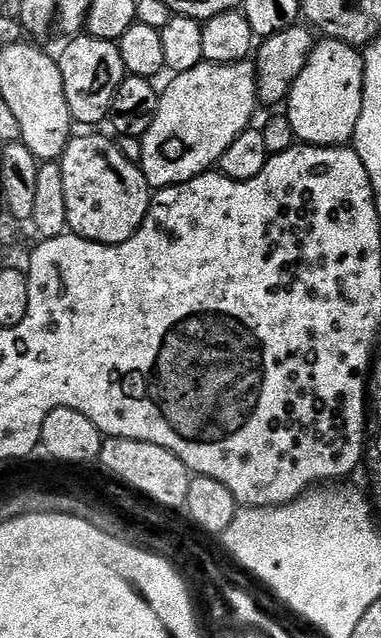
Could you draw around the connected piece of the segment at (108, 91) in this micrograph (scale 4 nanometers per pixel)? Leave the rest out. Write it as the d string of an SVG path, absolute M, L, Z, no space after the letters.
M79 35L65 42L62 54L56 60L60 67L60 75L64 79L64 95L68 99L68 111L75 122L86 127L98 127L110 116L110 108L116 99L116 91L120 91L120 83L124 83L127 71L124 59L120 59L117 44L104 39L96 39L89 35Z

